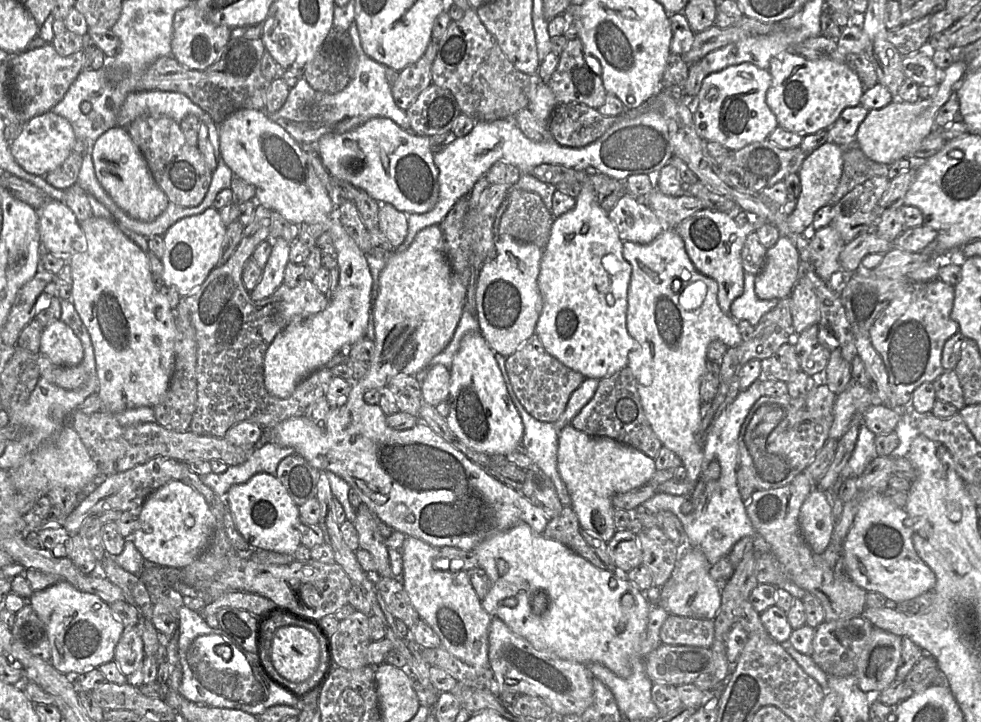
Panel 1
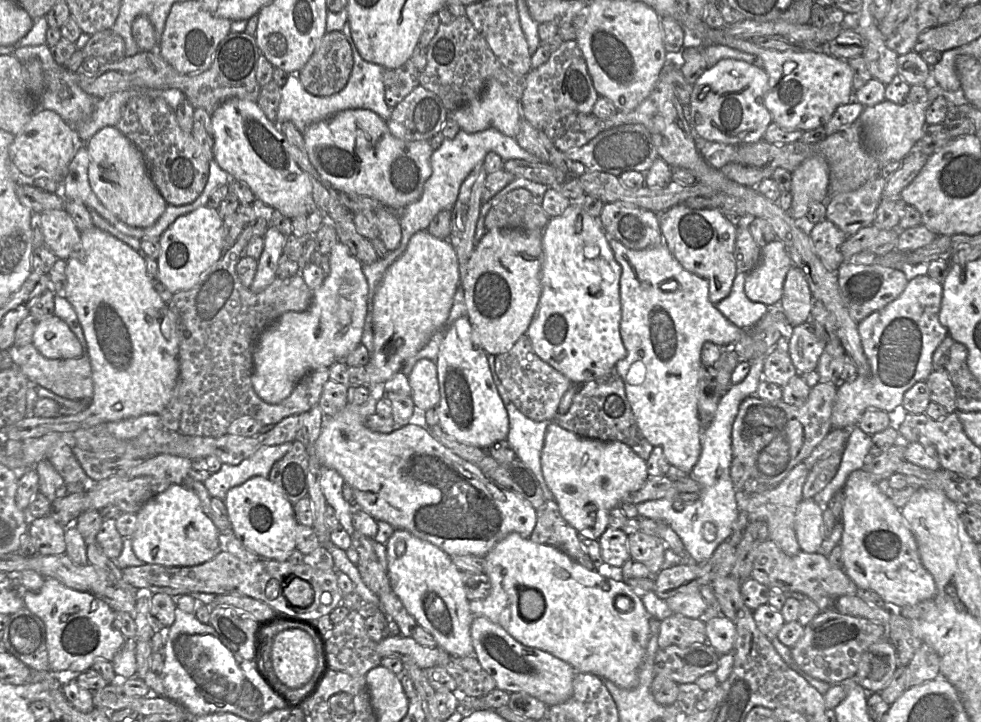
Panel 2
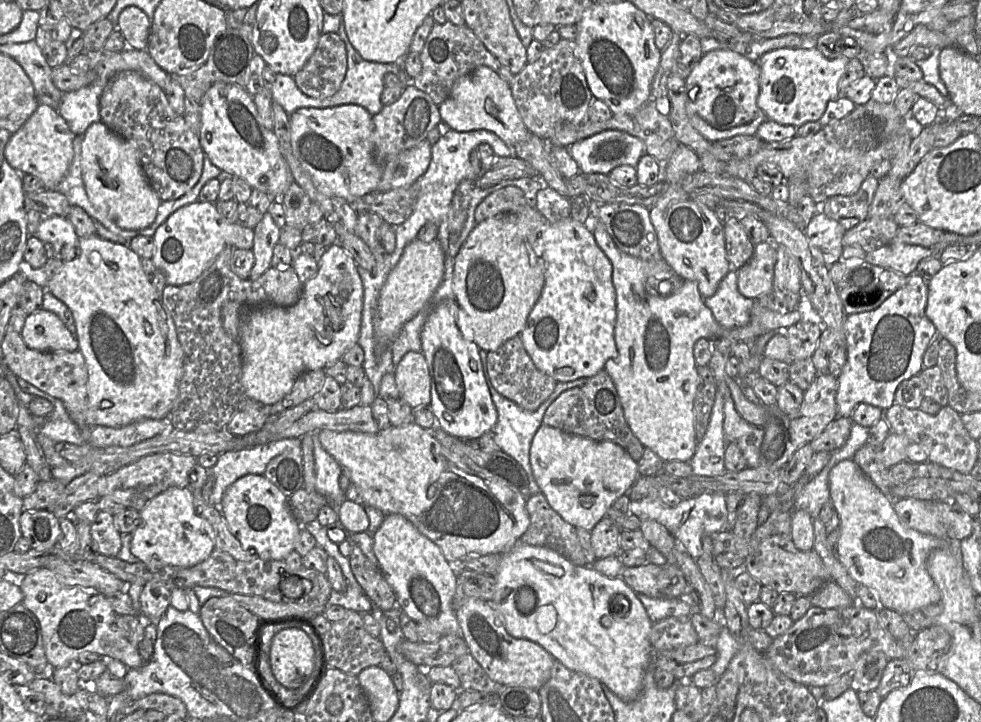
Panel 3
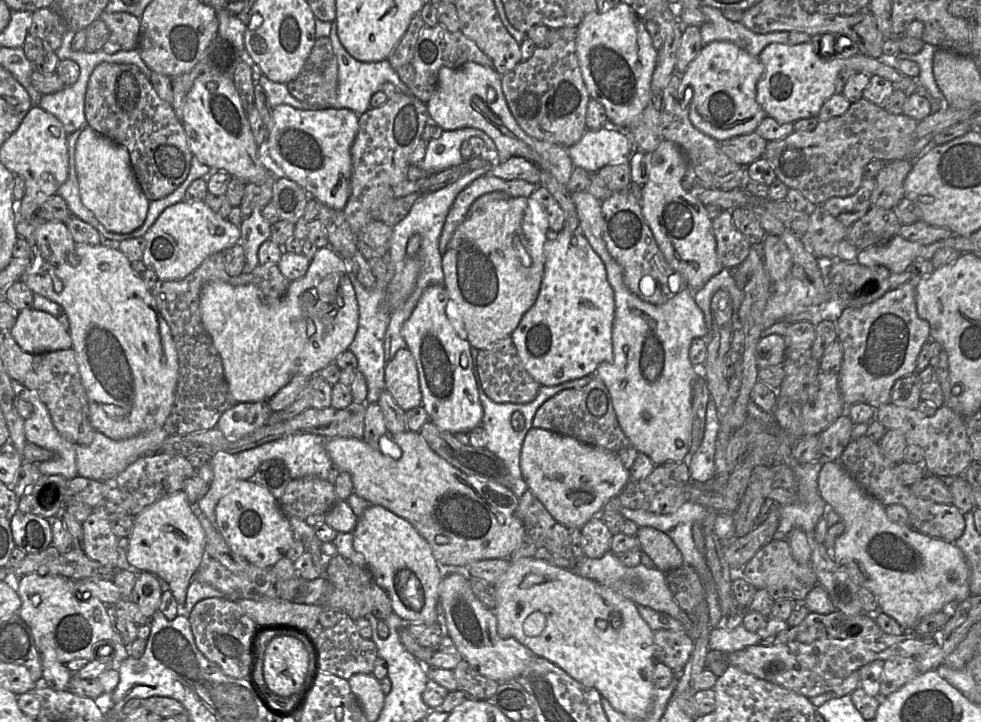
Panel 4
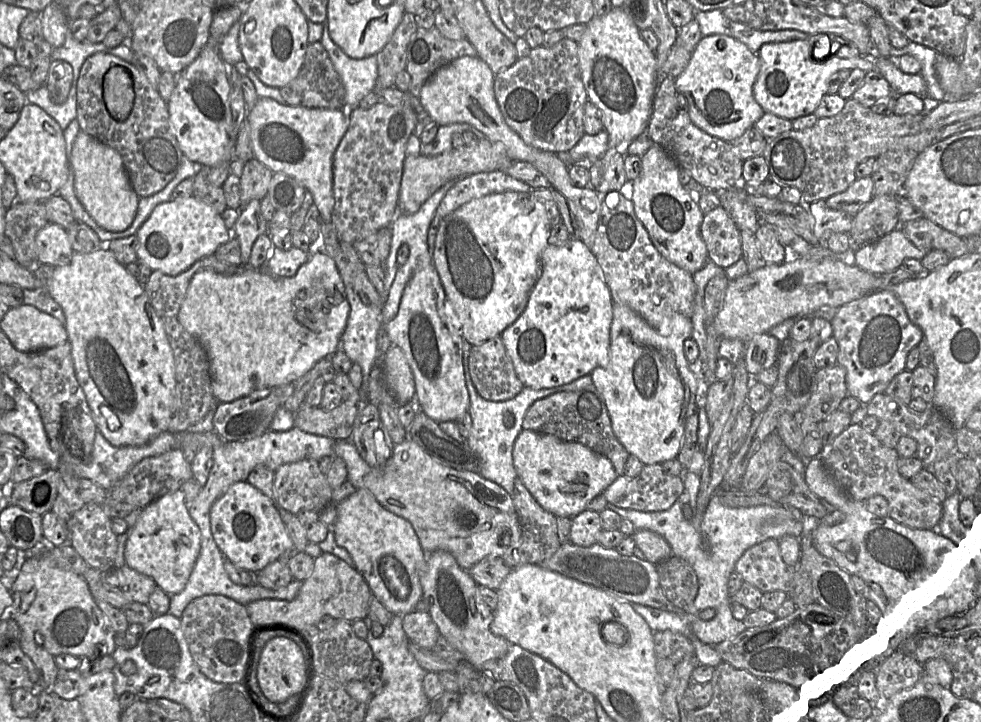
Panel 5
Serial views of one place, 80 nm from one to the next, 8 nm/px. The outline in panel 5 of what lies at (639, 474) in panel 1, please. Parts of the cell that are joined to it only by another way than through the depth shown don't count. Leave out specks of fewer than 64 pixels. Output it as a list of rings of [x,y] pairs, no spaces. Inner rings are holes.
[[[531,430],[518,435],[513,462],[517,476],[540,506],[556,517],[570,519],[586,510],[589,502],[619,476],[608,458],[585,445]]]

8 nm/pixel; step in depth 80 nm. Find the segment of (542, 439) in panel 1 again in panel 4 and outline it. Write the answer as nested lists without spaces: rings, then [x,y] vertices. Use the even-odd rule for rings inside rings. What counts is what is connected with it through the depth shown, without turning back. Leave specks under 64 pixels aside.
[[[594,375],[584,376],[569,382],[564,382],[559,385],[541,386],[537,396],[529,403],[516,404],[516,403],[497,403],[491,400],[480,388],[480,402],[483,407],[483,418],[481,426],[487,433],[486,448],[501,458],[506,464],[510,473],[510,490],[520,498],[528,486],[524,481],[520,469],[520,456],[523,441],[527,432],[533,428],[533,418],[538,408],[549,398],[565,389],[580,388],[588,384]]]

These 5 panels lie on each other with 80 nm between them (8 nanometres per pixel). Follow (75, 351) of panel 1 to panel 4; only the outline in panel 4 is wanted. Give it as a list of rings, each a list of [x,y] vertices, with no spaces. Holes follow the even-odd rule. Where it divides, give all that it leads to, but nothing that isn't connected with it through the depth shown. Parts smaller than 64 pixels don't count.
[[[27,308],[19,311],[10,330],[20,348],[31,354],[41,354],[72,348],[69,332],[50,313]]]

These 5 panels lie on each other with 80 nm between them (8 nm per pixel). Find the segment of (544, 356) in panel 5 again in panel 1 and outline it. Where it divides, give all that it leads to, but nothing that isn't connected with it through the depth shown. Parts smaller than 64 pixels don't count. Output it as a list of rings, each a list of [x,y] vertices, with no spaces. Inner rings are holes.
[[[582,185],[575,206],[555,220],[543,250],[538,276],[542,311],[536,323],[538,335],[546,351],[585,378],[601,379],[627,367],[634,339],[627,329],[627,296],[631,264],[623,257],[623,241],[608,212],[599,205],[592,185]]]

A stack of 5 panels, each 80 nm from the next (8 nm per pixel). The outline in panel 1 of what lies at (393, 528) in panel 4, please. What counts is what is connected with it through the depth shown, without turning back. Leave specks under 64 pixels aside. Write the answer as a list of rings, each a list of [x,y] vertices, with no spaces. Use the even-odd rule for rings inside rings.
[[[414,536],[405,537],[401,546],[403,586],[419,617],[439,637],[440,645],[470,666],[489,668],[494,678],[488,659],[488,634],[492,616],[483,609],[467,571],[434,568],[433,561],[438,557],[440,548]]]

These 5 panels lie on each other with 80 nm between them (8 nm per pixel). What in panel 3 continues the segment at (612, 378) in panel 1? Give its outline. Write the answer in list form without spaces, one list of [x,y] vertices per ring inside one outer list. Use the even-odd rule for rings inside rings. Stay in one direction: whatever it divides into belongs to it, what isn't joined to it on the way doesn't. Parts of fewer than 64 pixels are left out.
[[[604,370],[594,377],[588,378],[583,386],[563,391],[546,409],[542,425],[595,441],[614,442],[623,447],[636,462],[641,459],[645,451],[644,445],[634,435],[627,423],[612,378]]]

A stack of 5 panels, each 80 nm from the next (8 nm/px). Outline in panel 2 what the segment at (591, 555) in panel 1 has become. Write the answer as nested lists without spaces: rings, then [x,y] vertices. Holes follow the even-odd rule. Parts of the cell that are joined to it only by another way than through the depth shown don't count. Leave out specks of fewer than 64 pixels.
[[[546,500],[539,508],[536,509],[537,521],[536,525],[529,537],[535,543],[553,546],[571,559],[589,570],[595,570],[593,562],[586,552],[584,545],[578,538],[578,531],[572,527],[561,515],[556,501]]]

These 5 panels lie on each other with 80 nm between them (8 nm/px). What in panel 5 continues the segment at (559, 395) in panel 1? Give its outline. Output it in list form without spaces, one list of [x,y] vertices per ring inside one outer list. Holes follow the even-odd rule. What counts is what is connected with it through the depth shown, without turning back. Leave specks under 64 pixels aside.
[[[500,337],[472,346],[467,366],[477,392],[485,400],[509,400],[525,387]]]

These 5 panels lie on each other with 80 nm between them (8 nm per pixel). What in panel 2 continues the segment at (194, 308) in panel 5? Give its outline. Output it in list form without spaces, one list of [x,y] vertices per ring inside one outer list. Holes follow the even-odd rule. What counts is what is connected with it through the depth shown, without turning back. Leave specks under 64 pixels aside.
[[[339,241],[332,246],[328,257],[330,272],[322,285],[313,291],[310,307],[304,312],[284,313],[261,332],[256,340],[251,382],[256,394],[266,403],[276,404],[283,401],[308,372],[329,368],[335,362],[344,360],[345,356],[361,343],[368,298],[368,283],[362,271],[362,263]]]

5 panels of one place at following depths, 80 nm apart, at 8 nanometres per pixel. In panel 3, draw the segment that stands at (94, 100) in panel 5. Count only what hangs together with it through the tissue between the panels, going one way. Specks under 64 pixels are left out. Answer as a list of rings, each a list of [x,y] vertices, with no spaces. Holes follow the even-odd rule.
[[[132,70],[116,74],[100,96],[99,110],[100,122],[135,144],[143,173],[161,201],[179,199],[198,183],[205,160],[199,135],[174,112],[165,92],[154,82]]]

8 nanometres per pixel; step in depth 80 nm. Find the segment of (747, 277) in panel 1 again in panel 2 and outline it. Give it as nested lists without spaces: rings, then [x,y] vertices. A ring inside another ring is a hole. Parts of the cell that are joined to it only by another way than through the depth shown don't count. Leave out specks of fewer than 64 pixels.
[[[737,273],[729,295],[715,305],[735,326],[749,329],[754,326],[769,310],[763,303],[752,302],[744,292],[745,273]]]

